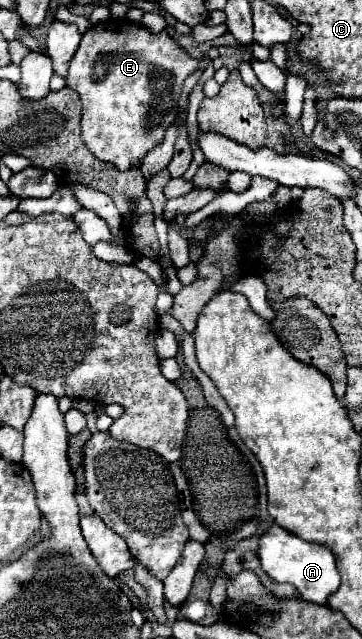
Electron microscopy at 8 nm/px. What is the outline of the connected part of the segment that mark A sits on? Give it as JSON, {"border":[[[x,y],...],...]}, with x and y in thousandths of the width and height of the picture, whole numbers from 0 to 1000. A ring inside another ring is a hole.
{"border":[[[754,822],[732,837],[721,837],[715,862],[727,894],[765,912],[804,912],[826,934],[876,947],[903,947],[909,931],[920,931],[942,915],[942,900],[925,884],[925,869],[914,859],[881,850],[848,850],[826,844],[820,837],[776,828],[771,822]]]}

